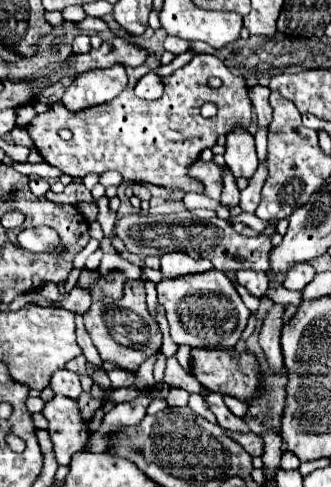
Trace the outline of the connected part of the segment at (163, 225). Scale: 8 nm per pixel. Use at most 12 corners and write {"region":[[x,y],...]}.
{"region":[[188,210],[128,216],[118,238],[140,258],[184,252],[214,268],[270,270],[270,236]]}

